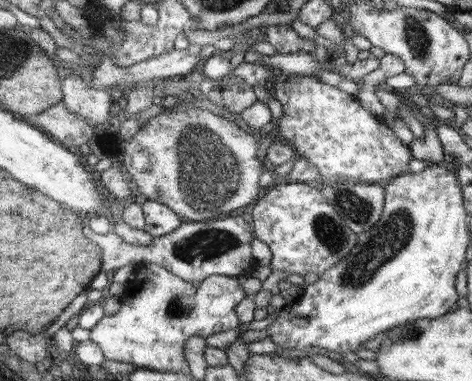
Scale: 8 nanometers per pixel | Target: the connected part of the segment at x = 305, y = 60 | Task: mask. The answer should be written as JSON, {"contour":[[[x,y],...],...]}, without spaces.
{"contour":[[[300,52],[296,54],[274,53],[273,55],[264,55],[259,61],[262,65],[268,67],[279,67],[292,75],[314,75],[317,70],[327,70],[330,60],[318,61],[314,54]]]}

